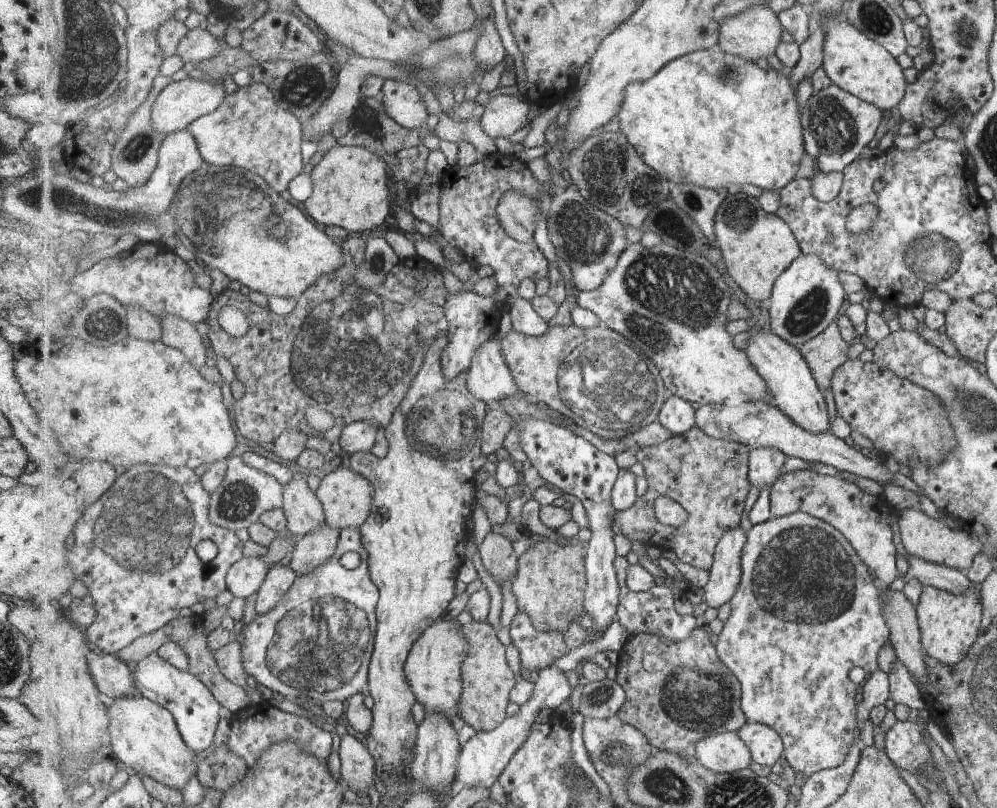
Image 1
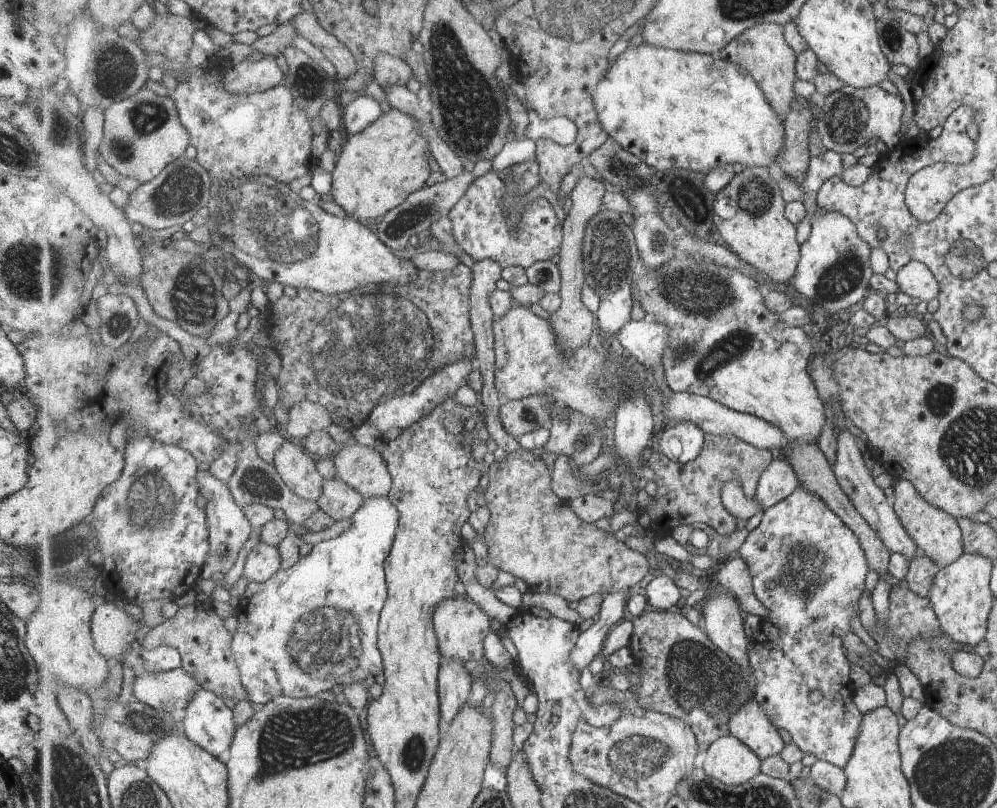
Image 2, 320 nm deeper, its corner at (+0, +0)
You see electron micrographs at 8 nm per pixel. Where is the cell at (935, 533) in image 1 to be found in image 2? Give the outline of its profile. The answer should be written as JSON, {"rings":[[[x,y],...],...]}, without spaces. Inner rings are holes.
{"rings":[[[905,478],[898,480],[893,485],[893,490],[892,509],[896,511],[897,518],[900,519],[901,526],[907,531],[909,538],[916,543],[918,552],[929,557],[939,568],[956,561],[964,552],[963,535],[956,519],[926,503],[924,498],[917,494],[916,487]]]}

